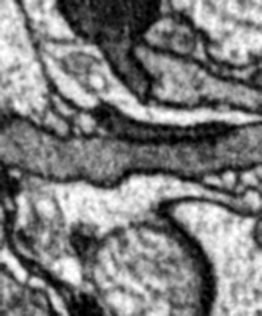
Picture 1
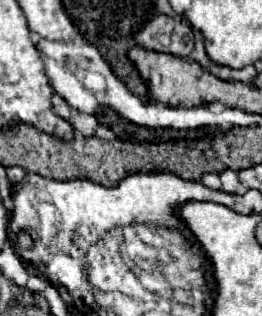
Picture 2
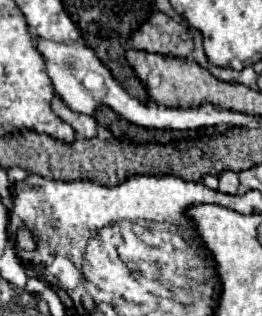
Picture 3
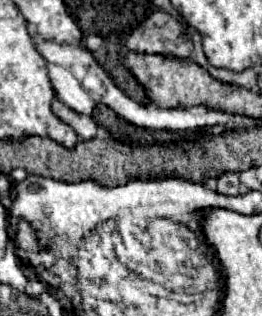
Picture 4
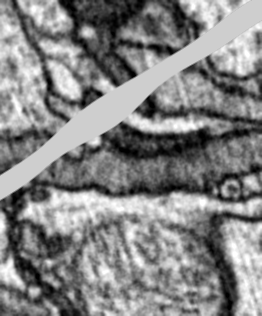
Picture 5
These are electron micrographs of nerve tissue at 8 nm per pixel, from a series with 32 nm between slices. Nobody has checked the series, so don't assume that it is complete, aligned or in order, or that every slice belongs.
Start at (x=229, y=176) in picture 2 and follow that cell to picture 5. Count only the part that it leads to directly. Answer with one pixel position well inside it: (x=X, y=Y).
(x=228, y=189)

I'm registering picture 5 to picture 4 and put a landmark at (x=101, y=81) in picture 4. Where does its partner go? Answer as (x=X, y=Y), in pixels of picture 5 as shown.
(x=93, y=69)

